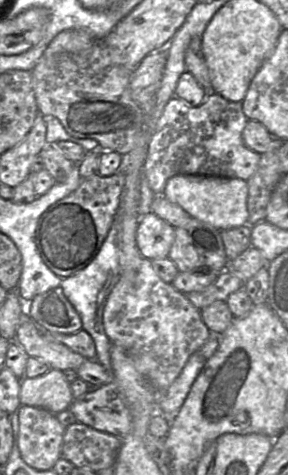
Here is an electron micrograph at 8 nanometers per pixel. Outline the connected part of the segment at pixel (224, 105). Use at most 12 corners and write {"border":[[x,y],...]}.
{"border":[[174,95],[143,167],[161,195],[178,174],[247,181],[241,102]]}

